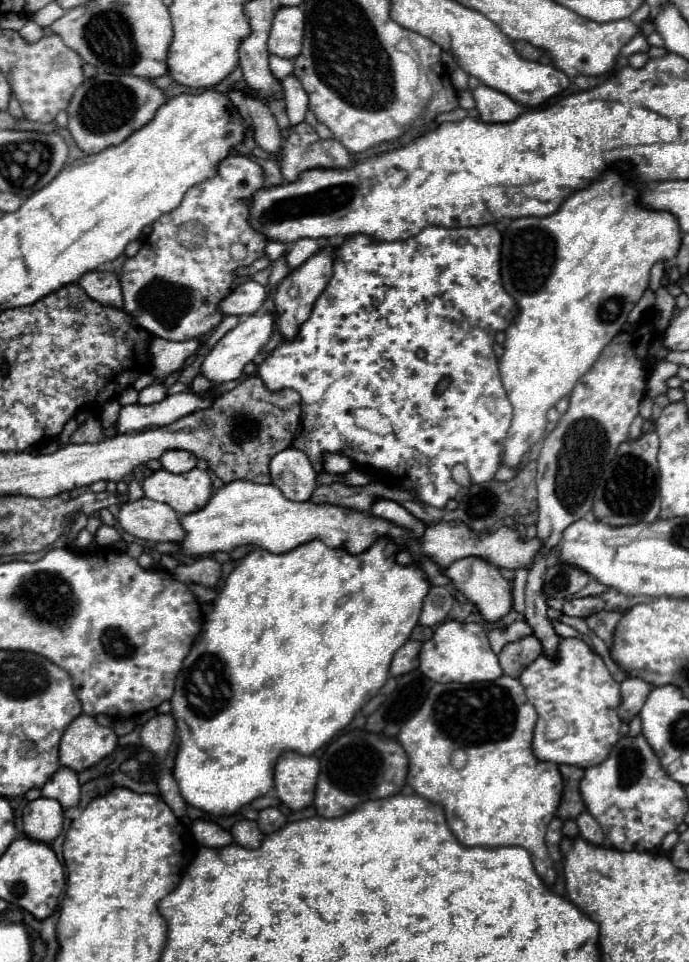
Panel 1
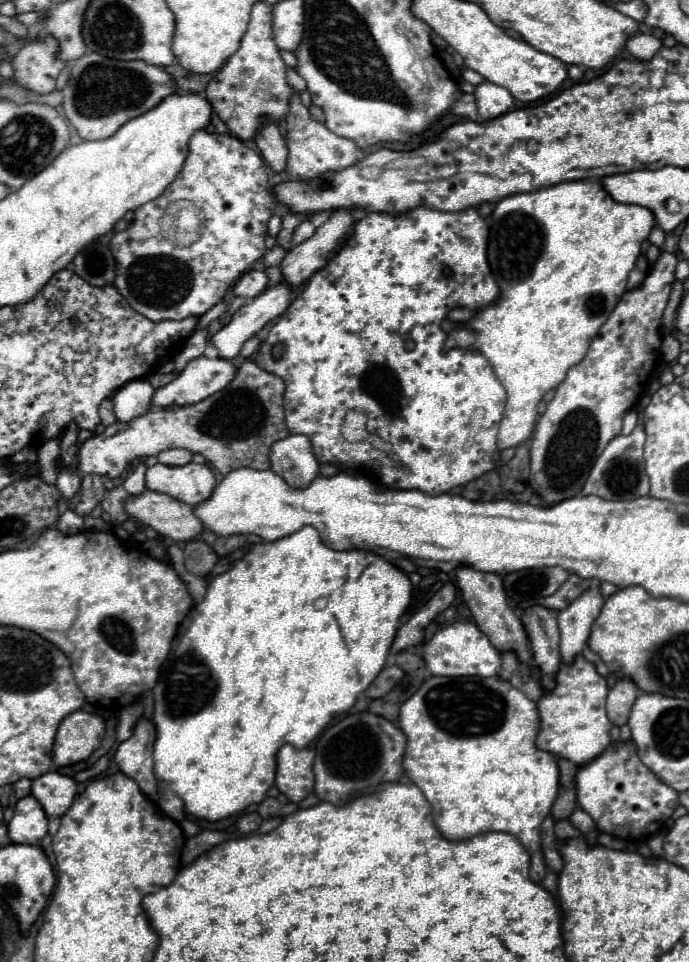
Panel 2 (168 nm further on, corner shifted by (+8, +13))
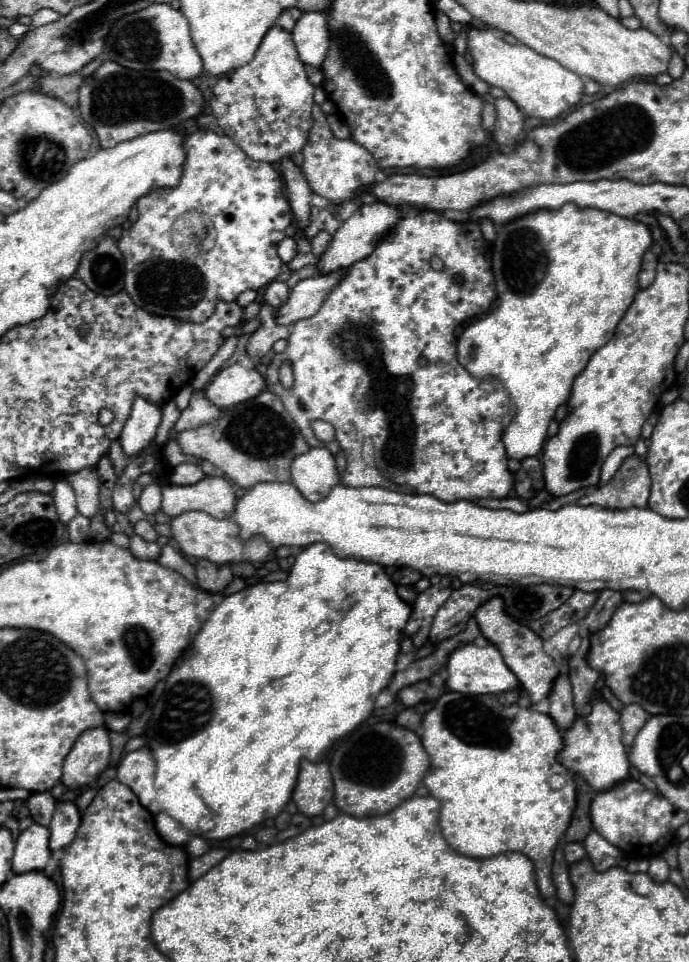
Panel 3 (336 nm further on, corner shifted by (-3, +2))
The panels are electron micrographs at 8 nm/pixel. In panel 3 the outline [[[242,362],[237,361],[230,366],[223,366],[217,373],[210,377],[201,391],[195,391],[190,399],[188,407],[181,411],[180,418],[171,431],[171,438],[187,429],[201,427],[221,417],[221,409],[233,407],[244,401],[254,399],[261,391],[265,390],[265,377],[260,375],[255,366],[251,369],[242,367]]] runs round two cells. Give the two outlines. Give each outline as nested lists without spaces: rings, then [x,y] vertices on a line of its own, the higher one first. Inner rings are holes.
[[[237,361],[230,366],[224,365],[201,390],[220,410],[254,399],[265,390],[265,377],[260,375],[255,366],[248,369],[242,367],[241,363]]]
[[[195,391],[190,399],[188,407],[181,411],[180,418],[171,431],[171,438],[187,429],[201,427],[221,417],[221,410],[204,396],[202,391]]]

